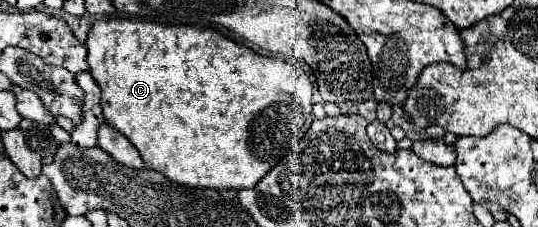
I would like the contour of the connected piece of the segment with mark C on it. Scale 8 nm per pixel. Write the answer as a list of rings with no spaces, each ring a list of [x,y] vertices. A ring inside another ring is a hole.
[[[109,18],[109,20],[97,20],[93,22],[89,34],[87,34],[87,64],[93,80],[101,88],[101,108],[105,122],[119,130],[141,154],[145,164],[153,170],[161,170],[167,178],[173,178],[173,182],[181,182],[185,186],[201,186],[201,188],[215,188],[215,190],[243,190],[253,188],[287,152],[291,152],[287,146],[291,140],[301,140],[305,132],[309,130],[313,116],[311,116],[311,96],[313,96],[313,82],[309,80],[303,66],[285,62],[281,58],[269,58],[255,54],[251,48],[237,44],[223,34],[215,32],[213,28],[201,28],[201,26],[183,26],[183,24],[161,24],[161,22],[143,22],[143,20],[127,20],[127,18]]]

